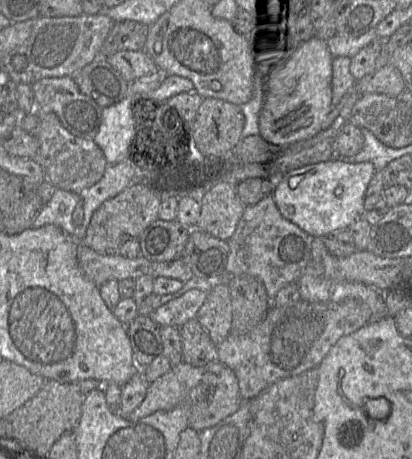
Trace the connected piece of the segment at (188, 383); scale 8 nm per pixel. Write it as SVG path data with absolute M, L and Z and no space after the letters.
M214 361L203 366L192 366L188 363L181 362L173 365L171 369L149 384L146 395L142 403L134 409L128 416L123 416L130 421L137 421L145 416L153 414L156 411L168 411L178 405L189 406L189 427L201 432L204 429L212 427L235 413L241 406L243 399L238 385L235 373L225 364Z

